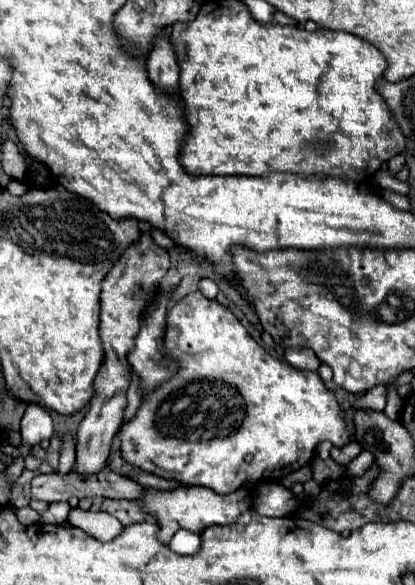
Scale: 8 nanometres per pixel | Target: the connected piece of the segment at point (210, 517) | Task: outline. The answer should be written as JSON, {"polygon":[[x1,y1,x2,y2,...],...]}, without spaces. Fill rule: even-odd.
{"polygon":[[179,486,173,492,159,492,159,490,149,488,147,496,141,500,141,504,147,508,147,512,151,516,157,518,157,524,161,528,159,530,159,540,163,544,167,544,171,540,171,536,179,528,185,528,189,532,201,534,209,526,233,524,241,516,241,512,251,508,251,500,249,498,253,498,253,496,251,496,251,492,247,488,239,488,233,494,221,496,221,494,215,494,213,490,209,490,205,486]]}

